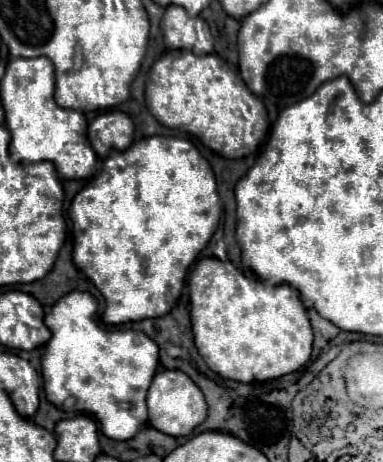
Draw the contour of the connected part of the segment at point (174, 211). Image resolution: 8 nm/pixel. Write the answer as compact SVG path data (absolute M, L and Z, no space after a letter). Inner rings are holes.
M154 135L154 137L146 137L146 139L138 141L138 143L134 143L126 151L114 151L114 155L110 155L104 161L102 173L96 179L92 179L90 185L86 185L82 191L76 193L76 197L72 199L68 215L72 219L72 235L76 237L76 243L74 243L74 263L92 279L92 283L104 295L104 299L106 299L106 311L102 315L104 323L120 325L120 323L128 323L128 321L160 317L160 315L166 315L174 307L174 303L180 297L180 291L182 291L188 267L192 265L196 255L208 245L210 237L214 235L214 231L218 227L218 221L220 221L220 215L222 215L222 207L220 207L220 197L216 193L214 173L212 173L210 165L206 163L206 159L200 155L200 151L192 145L192 141L180 139L180 137L160 137L160 135Z

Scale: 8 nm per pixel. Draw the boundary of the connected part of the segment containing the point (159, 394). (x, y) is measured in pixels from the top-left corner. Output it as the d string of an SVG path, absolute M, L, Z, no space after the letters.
M158 371L148 389L148 415L150 425L172 437L186 437L206 419L206 399L196 383L182 371Z

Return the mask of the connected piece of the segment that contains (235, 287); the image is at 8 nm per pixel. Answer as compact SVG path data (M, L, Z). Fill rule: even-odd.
M206 257L192 268L188 277L188 289L194 343L198 353L214 373L222 375L224 379L252 383L282 377L286 373L298 371L308 363L314 333L298 291L288 287L288 284L269 285L266 280L250 279L240 273L230 261L224 263L216 257Z

